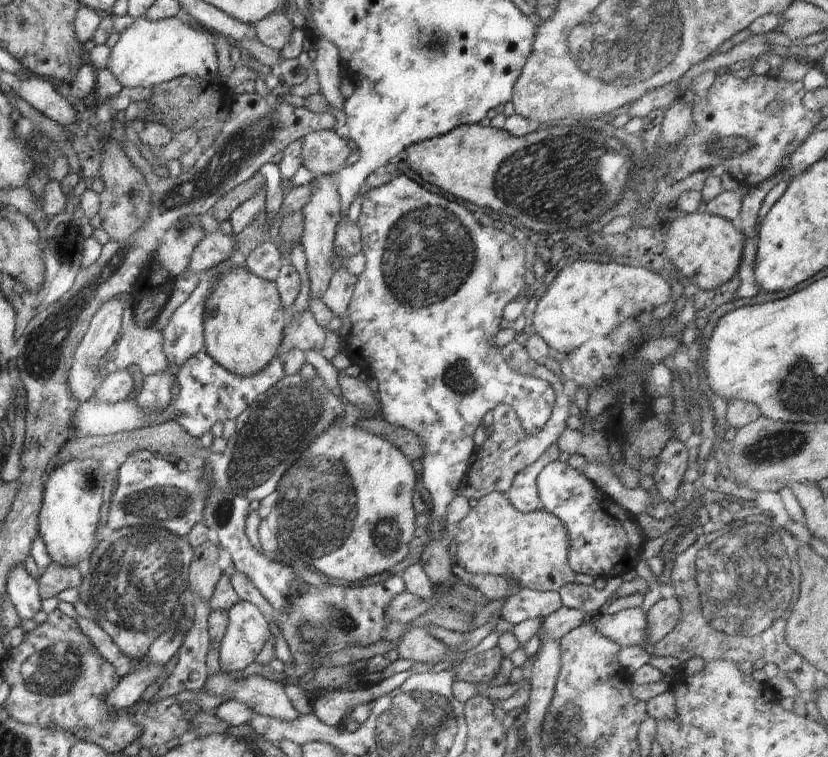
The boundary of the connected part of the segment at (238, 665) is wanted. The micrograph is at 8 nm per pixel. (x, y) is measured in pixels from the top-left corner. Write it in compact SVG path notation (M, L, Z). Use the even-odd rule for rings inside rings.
M238 601L229 611L229 623L219 648L222 670L240 671L255 662L271 635L264 614L255 604Z

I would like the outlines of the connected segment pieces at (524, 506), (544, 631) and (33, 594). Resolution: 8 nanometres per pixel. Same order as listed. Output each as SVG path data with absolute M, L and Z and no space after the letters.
M558 443L551 444L540 455L540 458L516 473L512 486L504 495L517 511L524 514L536 511L541 502L536 486L538 475L547 464L556 461L560 454Z
M562 606L544 618L538 635L540 636L540 640L556 639L559 642L565 634L586 623L590 618L592 616L583 610Z
M23 563L14 565L6 575L8 596L16 608L21 620L34 618L40 610L41 598L37 579L33 578L25 569Z

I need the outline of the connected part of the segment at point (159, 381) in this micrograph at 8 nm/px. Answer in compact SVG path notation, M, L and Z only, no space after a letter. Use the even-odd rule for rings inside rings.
M170 363L166 370L158 374L146 375L143 388L135 401L147 413L159 413L174 400L170 389L176 383L175 374L179 371L177 364Z

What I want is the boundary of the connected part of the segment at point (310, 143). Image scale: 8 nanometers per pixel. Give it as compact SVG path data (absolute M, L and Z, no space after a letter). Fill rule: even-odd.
M335 130L314 131L302 138L303 166L314 176L330 175L346 166L352 148L349 140L340 137Z

